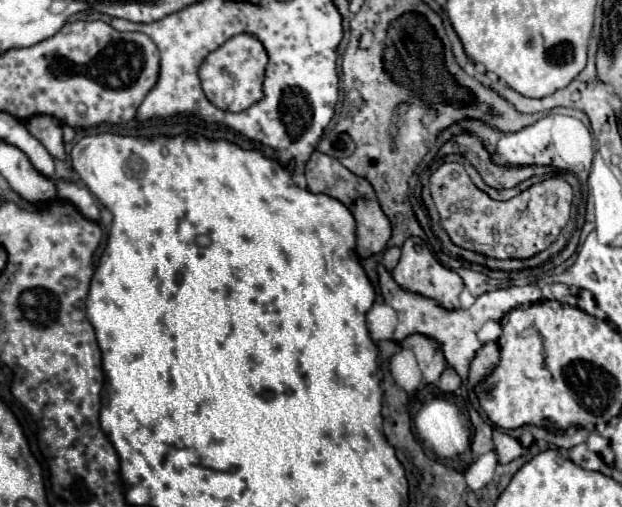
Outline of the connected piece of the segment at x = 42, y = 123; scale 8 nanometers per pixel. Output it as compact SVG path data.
M33 117L31 121L25 123L29 133L43 143L43 147L57 159L65 157L63 151L63 139L61 139L61 123L55 121L53 117Z

